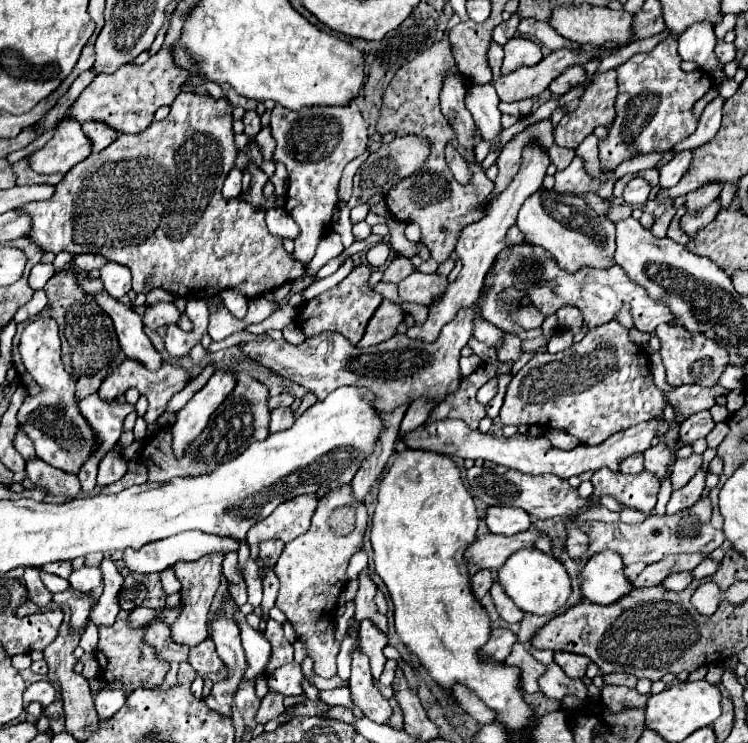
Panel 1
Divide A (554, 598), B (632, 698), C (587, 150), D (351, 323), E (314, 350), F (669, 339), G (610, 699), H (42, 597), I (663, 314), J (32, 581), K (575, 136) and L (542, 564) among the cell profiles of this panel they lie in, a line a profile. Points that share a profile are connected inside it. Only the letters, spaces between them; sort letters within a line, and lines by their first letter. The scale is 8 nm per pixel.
A L
B G
C
D
E
F
H J
I
K

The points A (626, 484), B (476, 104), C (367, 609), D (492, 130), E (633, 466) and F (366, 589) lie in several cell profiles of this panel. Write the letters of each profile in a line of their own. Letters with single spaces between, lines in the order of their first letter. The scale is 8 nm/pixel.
A
B D
C F
E

